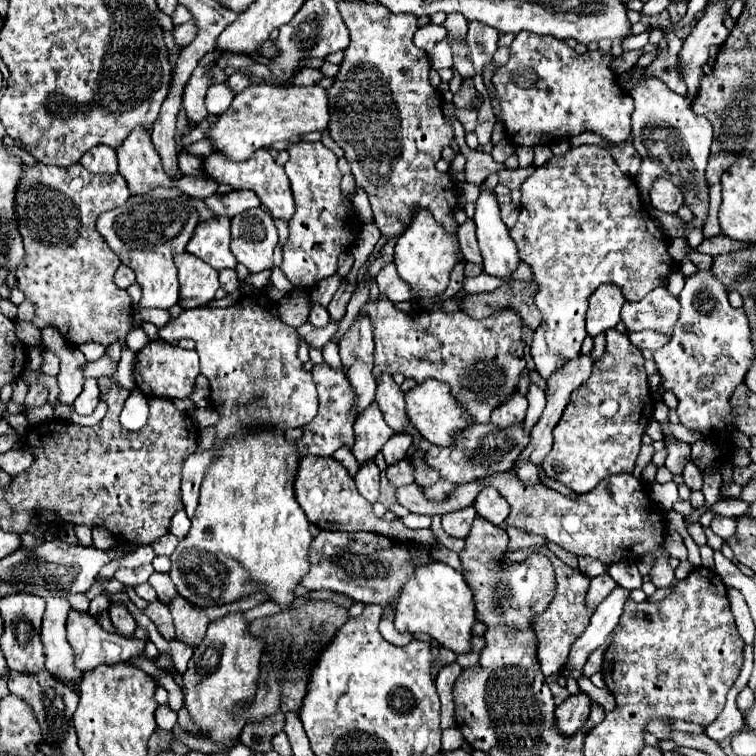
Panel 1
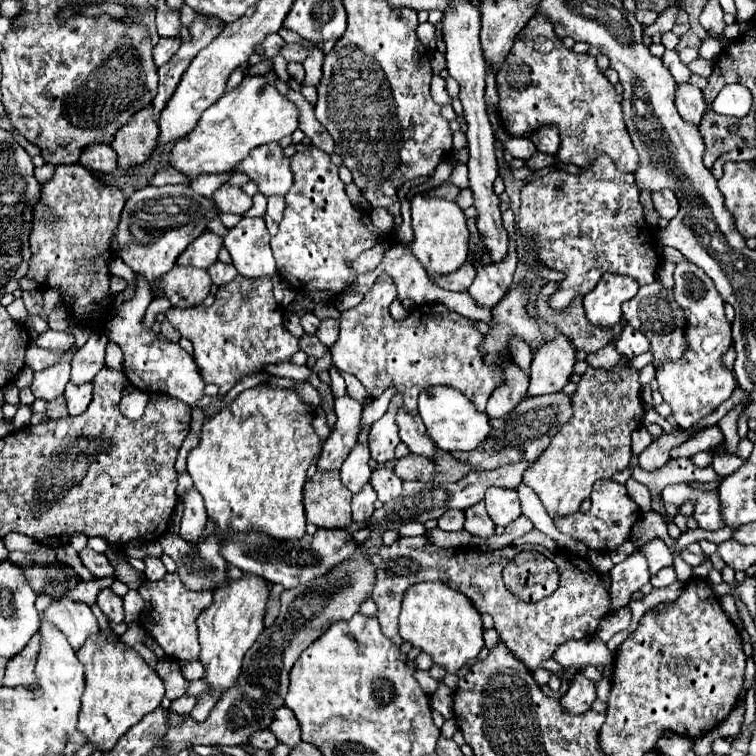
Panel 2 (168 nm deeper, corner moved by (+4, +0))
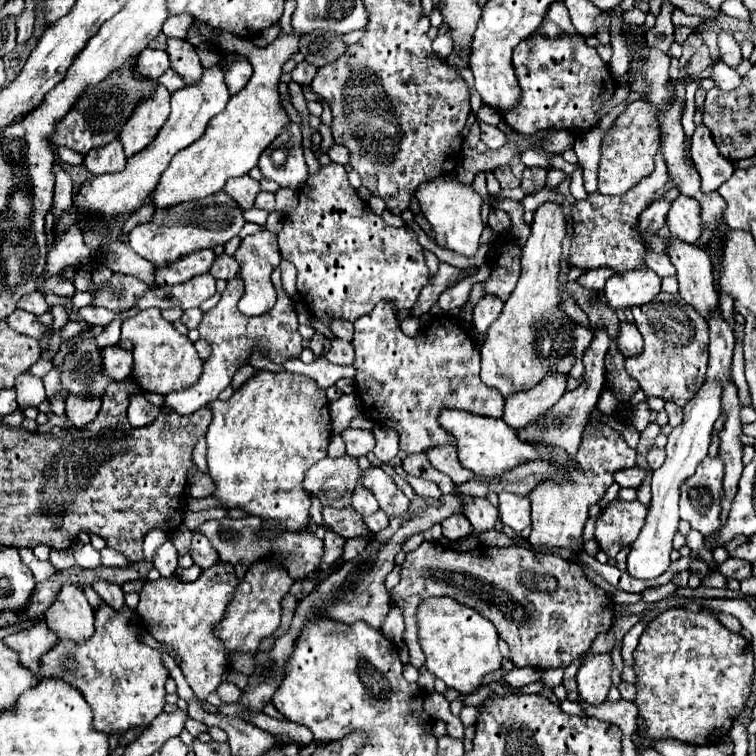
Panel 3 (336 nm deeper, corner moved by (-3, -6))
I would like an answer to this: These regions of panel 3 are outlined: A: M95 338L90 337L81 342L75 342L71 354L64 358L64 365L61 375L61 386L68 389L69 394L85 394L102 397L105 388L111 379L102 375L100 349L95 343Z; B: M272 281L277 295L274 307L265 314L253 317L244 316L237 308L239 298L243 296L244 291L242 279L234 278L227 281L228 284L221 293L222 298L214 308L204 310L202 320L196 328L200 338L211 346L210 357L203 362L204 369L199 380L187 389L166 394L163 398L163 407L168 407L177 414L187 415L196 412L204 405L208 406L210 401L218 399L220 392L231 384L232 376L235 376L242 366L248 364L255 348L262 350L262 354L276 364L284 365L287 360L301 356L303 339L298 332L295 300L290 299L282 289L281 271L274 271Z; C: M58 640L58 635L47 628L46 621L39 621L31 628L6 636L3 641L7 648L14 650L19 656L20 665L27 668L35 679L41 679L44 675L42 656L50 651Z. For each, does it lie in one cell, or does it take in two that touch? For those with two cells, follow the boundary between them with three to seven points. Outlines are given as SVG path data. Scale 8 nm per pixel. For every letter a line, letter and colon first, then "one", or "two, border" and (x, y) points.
A: one
B: one
C: one

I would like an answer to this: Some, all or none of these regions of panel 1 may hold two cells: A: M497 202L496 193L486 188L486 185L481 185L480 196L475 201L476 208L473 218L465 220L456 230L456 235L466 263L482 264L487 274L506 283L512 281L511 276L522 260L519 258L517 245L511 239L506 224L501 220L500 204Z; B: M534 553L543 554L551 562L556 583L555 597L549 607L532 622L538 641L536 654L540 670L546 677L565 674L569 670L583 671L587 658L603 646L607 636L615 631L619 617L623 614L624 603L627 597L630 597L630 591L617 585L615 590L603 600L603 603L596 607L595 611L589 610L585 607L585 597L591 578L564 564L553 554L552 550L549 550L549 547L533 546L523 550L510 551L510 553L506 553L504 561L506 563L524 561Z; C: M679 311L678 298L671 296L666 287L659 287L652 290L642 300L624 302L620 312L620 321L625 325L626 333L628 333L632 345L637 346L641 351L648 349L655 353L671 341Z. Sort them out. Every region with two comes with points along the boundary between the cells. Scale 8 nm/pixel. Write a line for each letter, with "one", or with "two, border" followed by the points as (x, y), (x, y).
A: two, border (472, 219), (475, 224), (475, 237), (482, 263)
B: two, border (593, 611), (586, 627), (572, 642), (560, 673)
C: two, border (628, 333), (649, 328), (671, 335)

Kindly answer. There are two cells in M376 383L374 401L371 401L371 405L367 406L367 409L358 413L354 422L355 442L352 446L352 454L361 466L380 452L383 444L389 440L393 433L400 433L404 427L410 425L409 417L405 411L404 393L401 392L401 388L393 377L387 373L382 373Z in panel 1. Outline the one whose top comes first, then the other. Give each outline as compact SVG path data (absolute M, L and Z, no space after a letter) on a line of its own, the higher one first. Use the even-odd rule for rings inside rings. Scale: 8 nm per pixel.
M387 373L379 375L376 383L374 401L379 403L379 408L389 427L393 429L394 433L400 433L404 427L410 425L405 411L404 393L401 392L401 388L393 377Z
M371 401L367 409L356 416L354 422L355 442L352 454L356 462L362 466L365 461L374 458L394 433L383 417L379 403Z

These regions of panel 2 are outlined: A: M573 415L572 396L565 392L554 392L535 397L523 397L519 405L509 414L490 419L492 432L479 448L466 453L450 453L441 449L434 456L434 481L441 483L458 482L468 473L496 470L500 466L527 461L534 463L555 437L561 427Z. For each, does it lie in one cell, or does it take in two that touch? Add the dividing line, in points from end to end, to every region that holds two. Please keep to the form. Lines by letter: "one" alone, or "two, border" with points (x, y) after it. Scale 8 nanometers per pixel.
A: two, border (452, 453), (456, 459), (465, 461), (474, 470)

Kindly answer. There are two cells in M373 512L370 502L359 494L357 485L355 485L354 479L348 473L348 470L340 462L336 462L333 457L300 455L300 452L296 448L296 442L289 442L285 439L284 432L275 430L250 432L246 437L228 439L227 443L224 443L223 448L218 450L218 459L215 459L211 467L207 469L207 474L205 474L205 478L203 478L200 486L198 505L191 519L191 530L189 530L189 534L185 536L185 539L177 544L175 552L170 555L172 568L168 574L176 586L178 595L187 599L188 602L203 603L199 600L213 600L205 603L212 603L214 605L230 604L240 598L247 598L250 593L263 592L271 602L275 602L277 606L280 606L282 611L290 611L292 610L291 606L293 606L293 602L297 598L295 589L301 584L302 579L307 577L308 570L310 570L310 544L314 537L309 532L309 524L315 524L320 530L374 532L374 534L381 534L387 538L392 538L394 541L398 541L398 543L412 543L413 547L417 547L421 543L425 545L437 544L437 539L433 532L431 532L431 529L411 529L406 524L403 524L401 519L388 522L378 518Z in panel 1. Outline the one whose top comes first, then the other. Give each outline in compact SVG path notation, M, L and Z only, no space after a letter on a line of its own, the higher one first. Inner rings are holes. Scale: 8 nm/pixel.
M275 430L250 432L246 437L234 437L224 443L223 448L218 450L218 459L215 459L211 467L207 469L207 474L205 474L201 483L198 505L191 519L191 530L189 530L185 539L177 544L175 552L170 555L172 568L168 574L176 586L178 595L187 599L188 602L203 603L199 600L213 600L205 603L222 605L233 603L240 598L247 598L250 593L263 592L271 602L280 606L282 611L292 610L291 606L297 598L295 589L301 584L302 579L307 577L308 570L310 570L310 544L314 538L309 532L309 519L307 519L305 511L299 506L294 496L294 480L300 458L301 455L296 448L296 442L289 442L284 438L284 432Z
M312 455L302 456L298 462L298 469L294 480L294 496L299 506L305 511L307 519L310 524L315 524L320 530L331 531L346 531L346 532L374 532L374 534L381 534L387 538L392 538L398 543L412 543L413 547L419 544L436 545L437 539L431 529L411 529L401 522L401 519L394 522L388 522L382 518L378 518L373 512L373 508L368 500L365 500L355 485L354 479L351 477L348 470L345 469L340 462L336 462L333 457L317 457Z

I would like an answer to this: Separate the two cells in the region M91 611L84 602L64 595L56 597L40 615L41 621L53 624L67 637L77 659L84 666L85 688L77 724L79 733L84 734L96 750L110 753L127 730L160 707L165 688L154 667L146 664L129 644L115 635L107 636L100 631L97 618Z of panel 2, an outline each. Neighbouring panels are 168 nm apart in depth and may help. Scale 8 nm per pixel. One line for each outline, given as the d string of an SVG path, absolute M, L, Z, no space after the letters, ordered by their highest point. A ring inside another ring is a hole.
M64 595L56 597L40 615L41 621L49 622L59 629L76 651L91 635L100 631L97 618L91 611L84 602L71 600Z
M97 631L97 634L90 636L79 650L75 651L77 659L84 666L85 688L82 695L82 703L78 717L77 728L79 733L84 734L90 745L102 753L110 753L118 740L127 733L133 725L159 708L164 698L165 688L161 677L154 667L146 664L145 660L129 644L126 644L115 635L108 635L105 632Z

